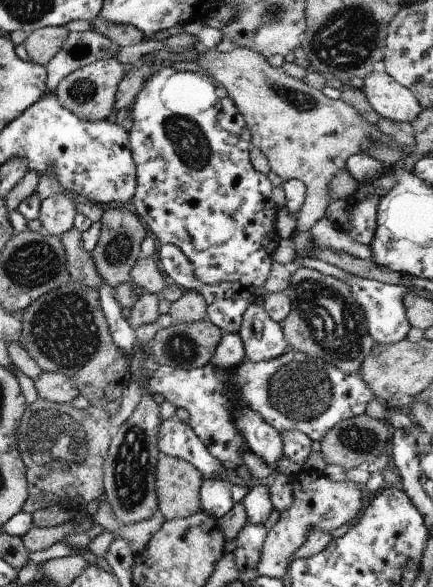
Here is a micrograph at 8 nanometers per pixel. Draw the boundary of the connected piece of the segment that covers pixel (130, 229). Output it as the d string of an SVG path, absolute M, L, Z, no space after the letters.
M105 207L104 214L99 221L102 225L97 245L93 248L92 258L95 267L105 283L112 288L132 281L132 269L139 262L139 245L147 237L147 229L141 225L139 217L127 209L113 209Z

